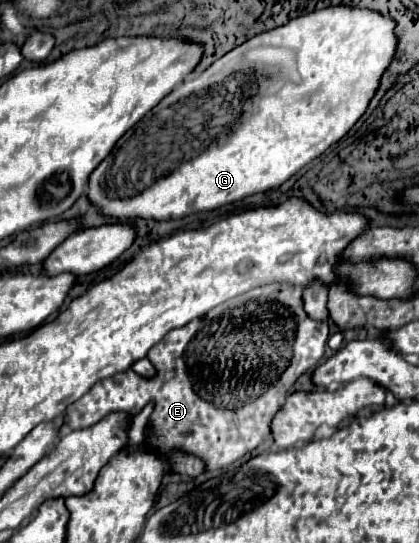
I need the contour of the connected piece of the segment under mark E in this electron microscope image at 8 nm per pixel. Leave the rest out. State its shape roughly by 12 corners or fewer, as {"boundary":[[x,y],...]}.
{"boundary":[[267,285],[97,381],[85,429],[149,401],[149,445],[223,469],[269,437],[329,325]]}

